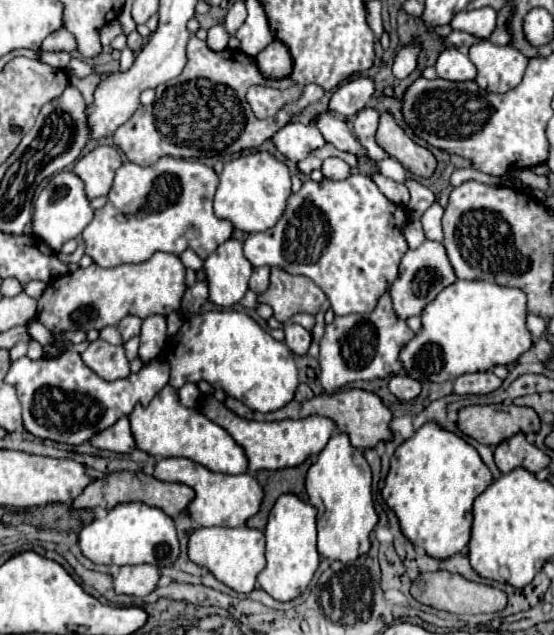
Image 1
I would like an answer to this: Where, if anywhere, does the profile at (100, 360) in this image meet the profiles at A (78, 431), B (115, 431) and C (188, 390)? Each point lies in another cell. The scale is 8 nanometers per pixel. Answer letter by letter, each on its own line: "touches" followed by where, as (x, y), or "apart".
A: touches (100, 375)
B: apart
C: apart

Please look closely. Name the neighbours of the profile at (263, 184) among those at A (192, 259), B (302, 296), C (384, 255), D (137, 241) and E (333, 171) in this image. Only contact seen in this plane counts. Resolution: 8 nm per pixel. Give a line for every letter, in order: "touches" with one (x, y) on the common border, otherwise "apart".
A: apart
B: apart
C: touches (276, 222)
D: touches (213, 205)
E: apart

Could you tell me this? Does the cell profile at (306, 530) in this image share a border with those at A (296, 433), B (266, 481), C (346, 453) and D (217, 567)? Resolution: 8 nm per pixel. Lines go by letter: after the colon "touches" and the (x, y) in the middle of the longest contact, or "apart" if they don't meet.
A: apart
B: touches (276, 501)
C: touches (316, 527)
D: touches (264, 557)

